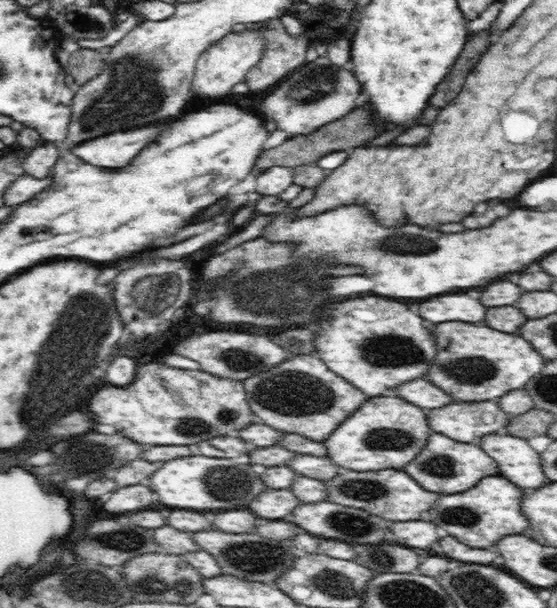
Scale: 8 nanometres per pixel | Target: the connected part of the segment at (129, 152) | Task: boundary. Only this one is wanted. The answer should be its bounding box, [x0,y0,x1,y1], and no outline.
[71,123,164,169]

